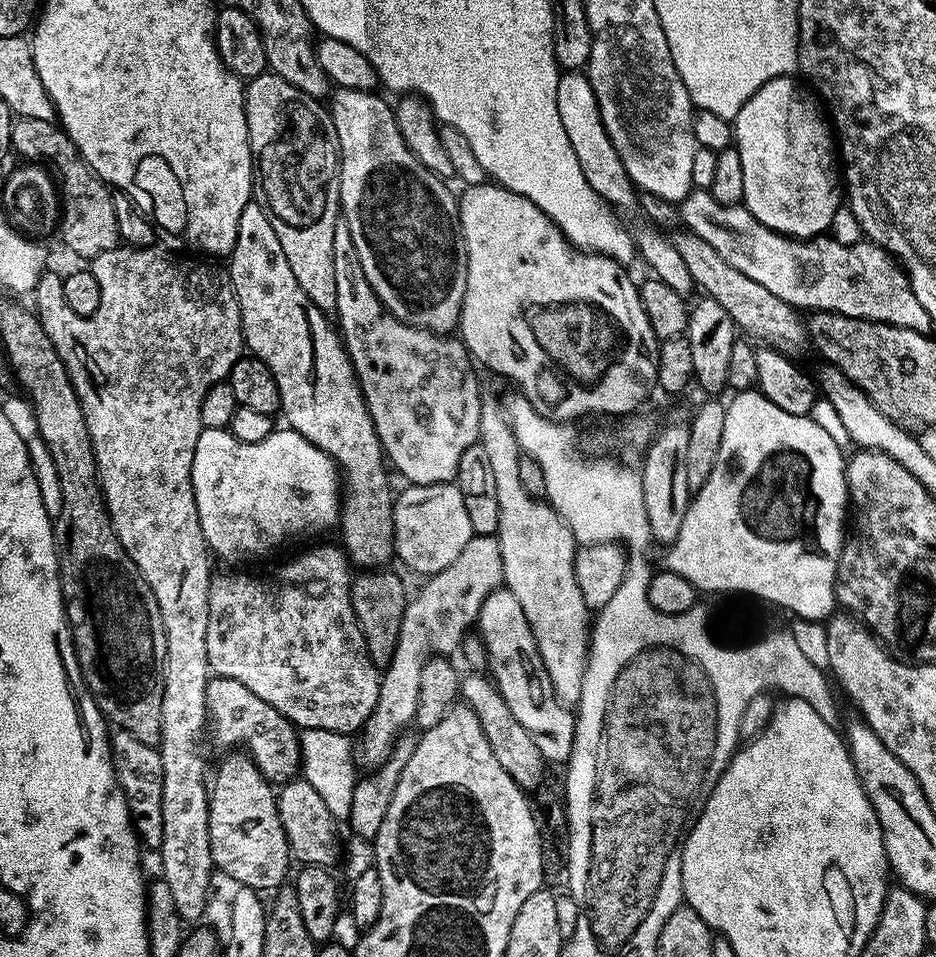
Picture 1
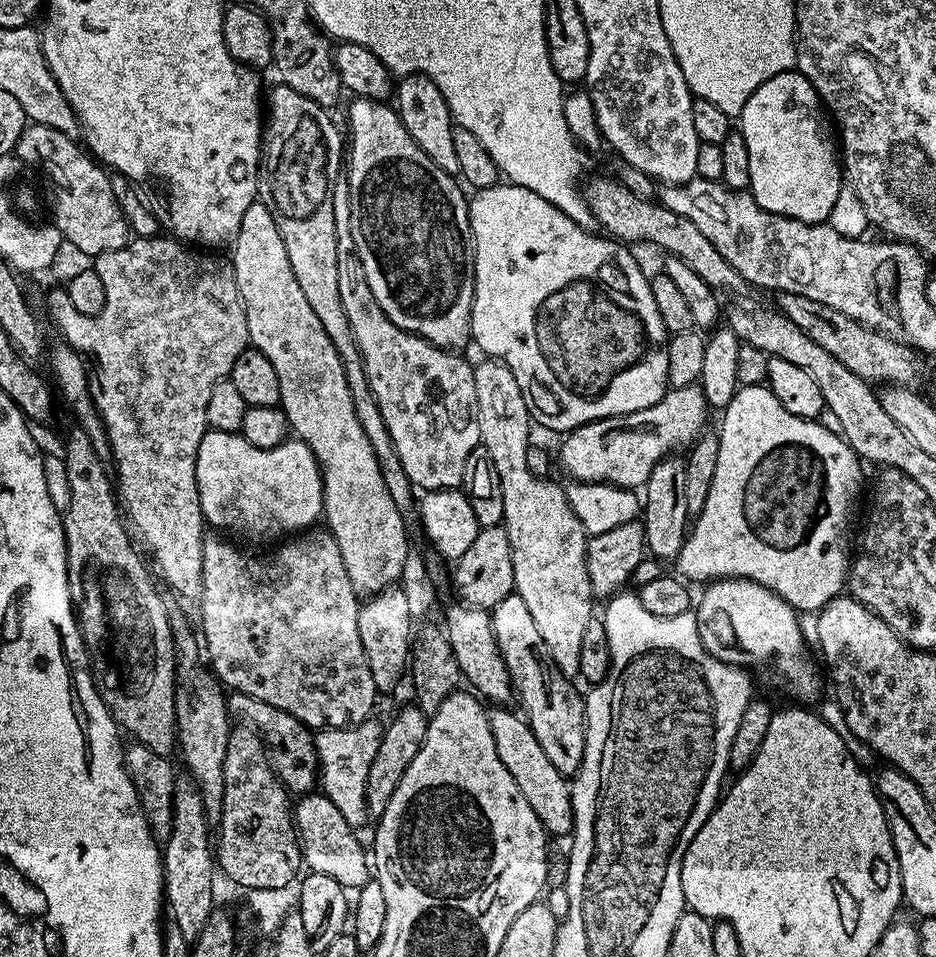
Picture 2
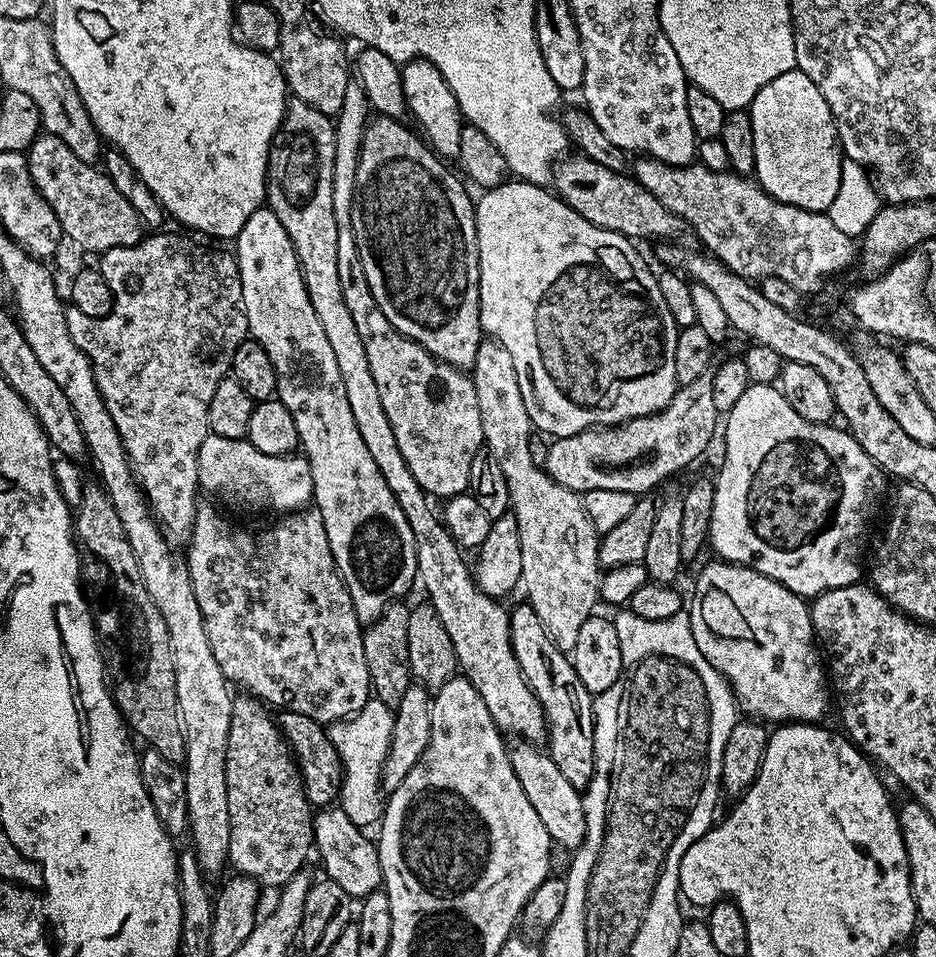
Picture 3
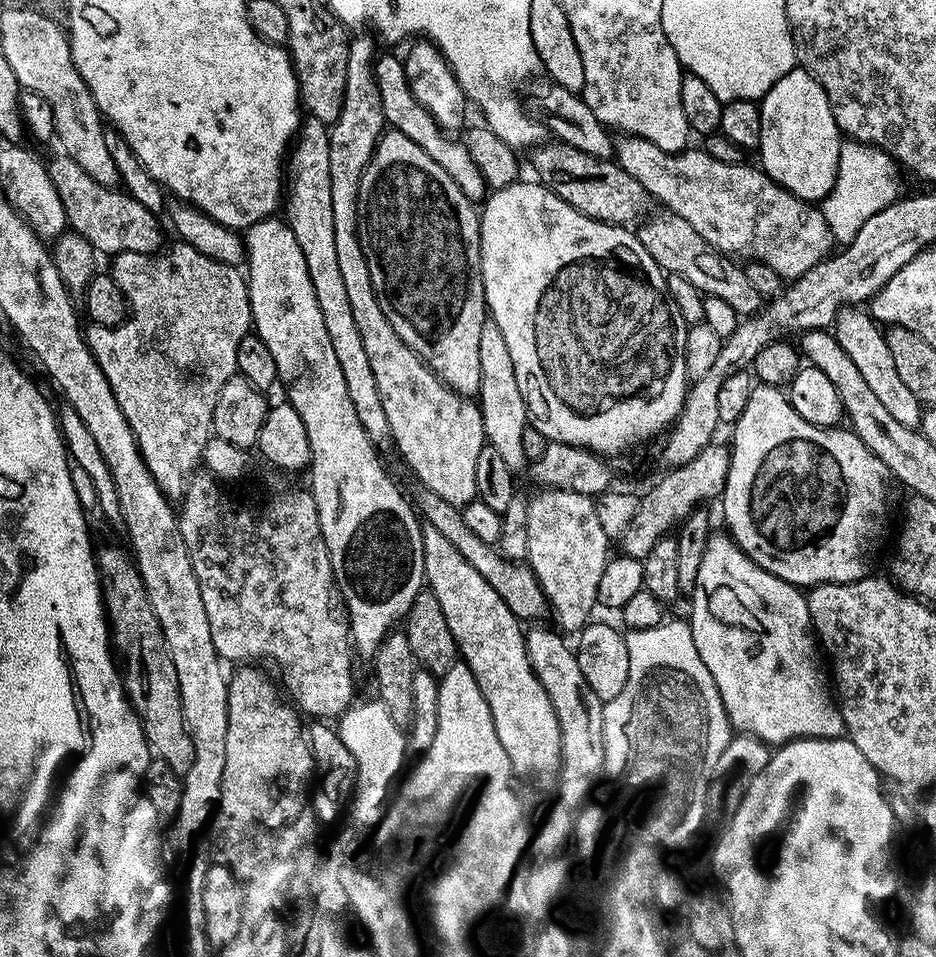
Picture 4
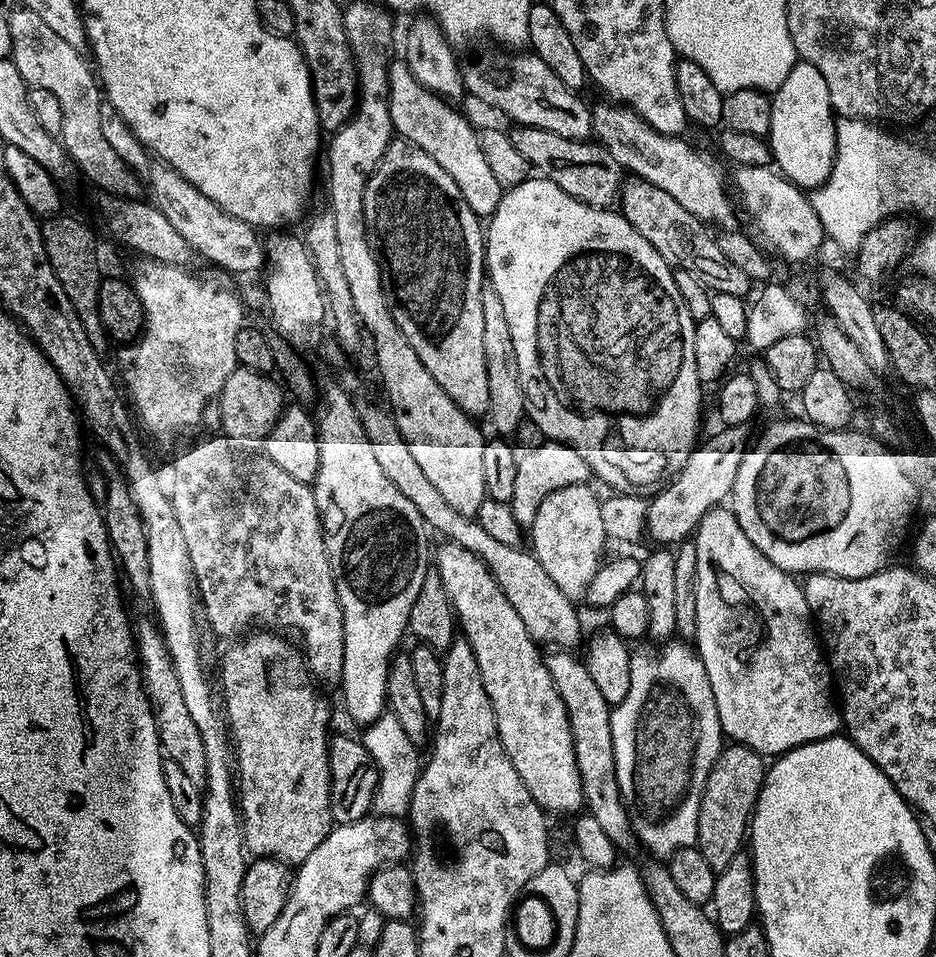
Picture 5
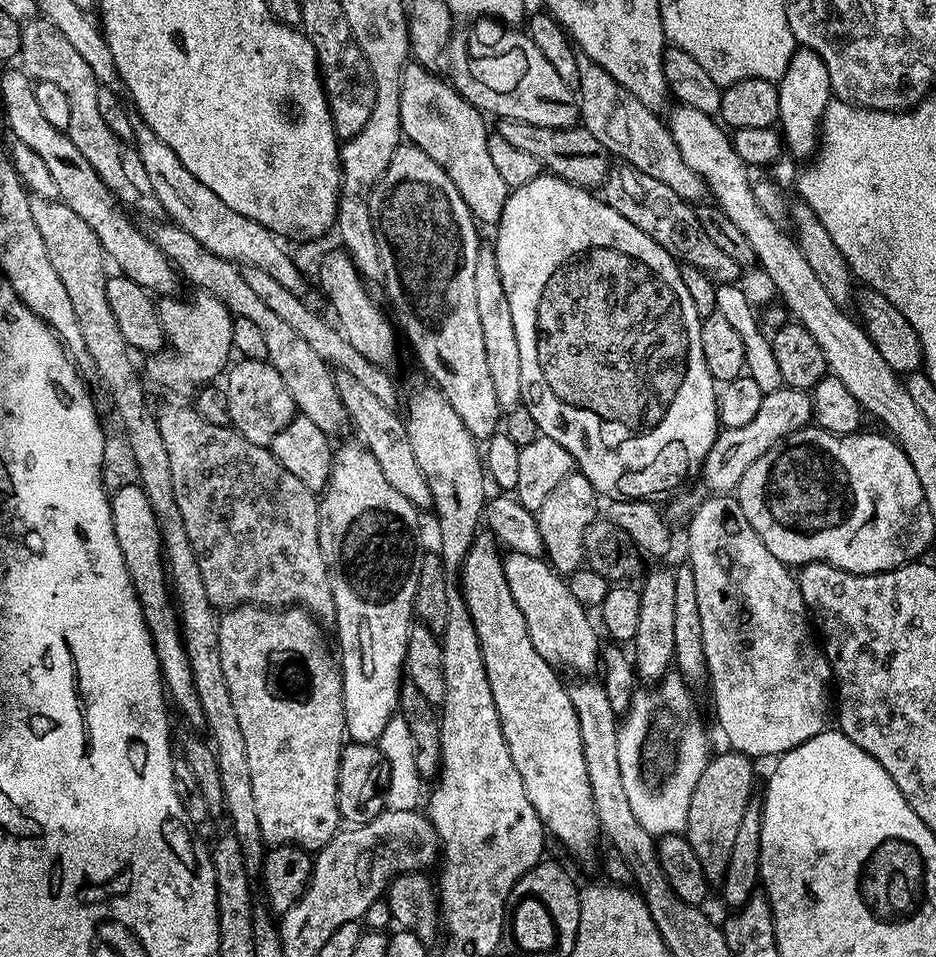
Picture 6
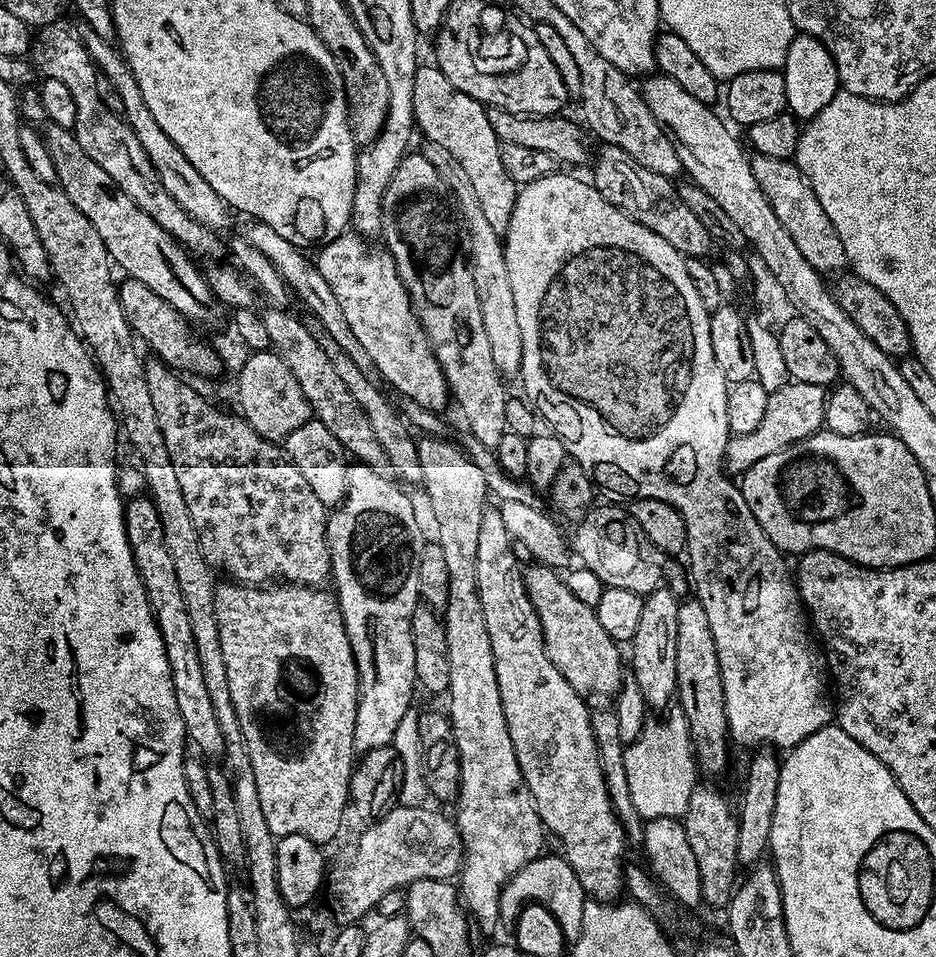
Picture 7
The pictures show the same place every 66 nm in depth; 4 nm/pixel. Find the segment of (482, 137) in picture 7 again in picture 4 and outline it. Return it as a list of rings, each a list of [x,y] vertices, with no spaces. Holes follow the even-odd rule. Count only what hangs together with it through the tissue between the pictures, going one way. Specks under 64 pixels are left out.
[[[380,54],[377,55],[374,63],[387,127],[406,134],[406,138],[410,138],[410,142],[414,142],[414,146],[422,146],[422,150],[426,150],[426,154],[430,154],[430,158],[434,158],[434,162],[438,162],[438,166],[442,166],[442,170],[446,170],[446,174],[450,174],[450,178],[454,178],[454,186],[458,186],[458,190],[462,190],[462,194],[466,194],[468,200],[483,201],[489,195],[490,189],[488,183],[482,178],[482,170],[478,170],[478,166],[474,164],[474,158],[470,158],[464,143],[440,128],[438,122],[434,122],[430,110],[426,110],[426,106],[422,106],[418,102],[418,98],[414,98],[414,94],[406,82],[403,59],[399,55],[384,56],[384,54]]]

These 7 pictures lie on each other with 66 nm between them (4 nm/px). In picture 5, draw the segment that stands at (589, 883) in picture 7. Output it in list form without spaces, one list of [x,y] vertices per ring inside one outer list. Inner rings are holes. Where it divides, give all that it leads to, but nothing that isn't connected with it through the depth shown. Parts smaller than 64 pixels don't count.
[[[456,555],[460,556],[440,556],[437,560],[435,557],[434,571],[442,578],[442,586],[452,603],[452,610],[463,639],[468,640],[470,650],[474,650],[474,659],[478,662],[478,674],[482,674],[482,686],[486,686],[490,706],[496,715],[496,725],[502,746],[514,770],[518,770],[518,778],[522,778],[526,790],[530,790],[534,802],[543,808],[545,813],[579,813],[584,808],[584,795],[578,774],[578,762],[574,754],[570,718],[550,678],[550,670],[544,665],[541,649],[526,630],[522,618],[518,618],[514,606],[510,606],[506,594],[502,594],[502,586],[498,586],[486,562],[482,562],[482,558],[477,556]]]

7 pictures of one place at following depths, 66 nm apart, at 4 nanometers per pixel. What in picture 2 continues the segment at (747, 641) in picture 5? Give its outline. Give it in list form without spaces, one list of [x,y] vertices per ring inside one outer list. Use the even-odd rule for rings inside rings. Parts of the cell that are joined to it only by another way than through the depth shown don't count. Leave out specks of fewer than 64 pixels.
[[[735,578],[714,580],[705,588],[708,589],[698,596],[698,603],[695,605],[694,611],[702,638],[702,646],[706,646],[706,650],[711,656],[737,666],[768,664],[772,660],[773,670],[788,683],[789,690],[800,699],[797,701],[808,702],[804,700],[817,699],[816,701],[819,701],[821,699],[820,676],[816,673],[815,662],[808,657],[808,652],[804,649],[804,632],[800,629],[801,617],[795,608],[791,608],[777,592],[772,592],[766,586],[753,580]]]

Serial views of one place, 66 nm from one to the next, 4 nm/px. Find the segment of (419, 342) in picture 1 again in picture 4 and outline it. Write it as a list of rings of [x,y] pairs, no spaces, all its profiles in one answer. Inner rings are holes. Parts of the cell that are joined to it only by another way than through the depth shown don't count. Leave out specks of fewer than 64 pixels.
[[[369,36],[351,37],[342,114],[338,114],[335,124],[328,129],[330,202],[334,205],[338,270],[346,286],[358,334],[362,334],[362,346],[366,346],[366,359],[370,362],[370,370],[374,370],[374,382],[378,382],[378,394],[390,422],[395,451],[400,451],[401,458],[412,467],[423,487],[434,490],[434,494],[446,498],[446,502],[463,509],[464,505],[477,499],[478,454],[482,454],[486,443],[479,403],[445,384],[417,352],[398,338],[394,326],[390,326],[386,314],[382,314],[382,306],[378,306],[376,291],[370,282],[370,266],[366,266],[356,229],[356,199],[362,174],[386,131],[374,63],[378,55],[377,41]]]

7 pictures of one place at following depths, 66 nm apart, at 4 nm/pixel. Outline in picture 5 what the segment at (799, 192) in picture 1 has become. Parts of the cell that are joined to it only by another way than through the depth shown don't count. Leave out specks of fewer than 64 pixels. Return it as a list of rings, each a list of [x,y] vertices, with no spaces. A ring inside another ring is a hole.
[[[798,62],[786,74],[786,82],[771,93],[770,130],[768,148],[772,151],[772,164],[781,176],[799,188],[820,188],[830,178],[830,170],[836,157],[836,120],[830,102],[830,90],[826,90],[826,78],[822,78],[818,66]]]

